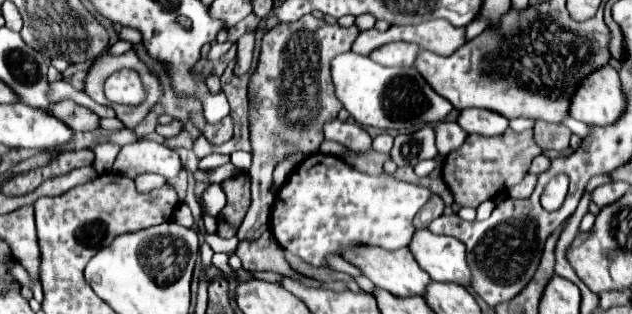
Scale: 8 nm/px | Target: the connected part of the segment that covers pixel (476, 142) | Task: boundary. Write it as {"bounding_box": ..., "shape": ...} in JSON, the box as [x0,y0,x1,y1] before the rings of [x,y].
{"bounding_box":[441,128,543,208],"shape":[[[507,128],[499,136],[467,136],[461,148],[447,154],[441,176],[459,206],[477,208],[481,202],[493,200],[499,192],[519,184],[527,176],[533,158],[543,152],[533,140],[533,130],[513,132]]]}

